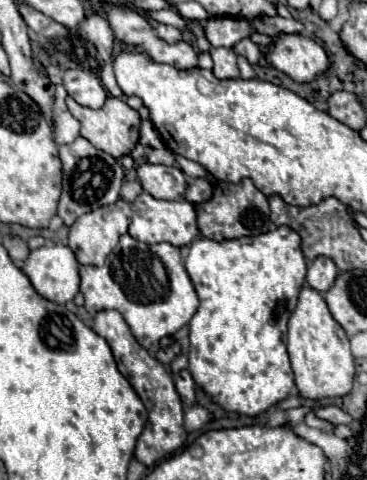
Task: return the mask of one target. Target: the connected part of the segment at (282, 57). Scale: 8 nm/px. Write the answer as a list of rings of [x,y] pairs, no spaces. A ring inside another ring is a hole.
[[[297,34],[277,36],[275,46],[271,46],[267,52],[267,60],[271,62],[271,66],[301,84],[311,82],[331,68],[323,46],[309,36]]]

